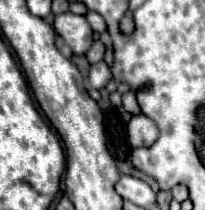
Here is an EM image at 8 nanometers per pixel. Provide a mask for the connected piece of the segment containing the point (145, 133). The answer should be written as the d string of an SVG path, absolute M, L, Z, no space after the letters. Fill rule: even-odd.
M136 115L128 123L128 141L132 147L150 147L158 139L158 127L152 119Z

